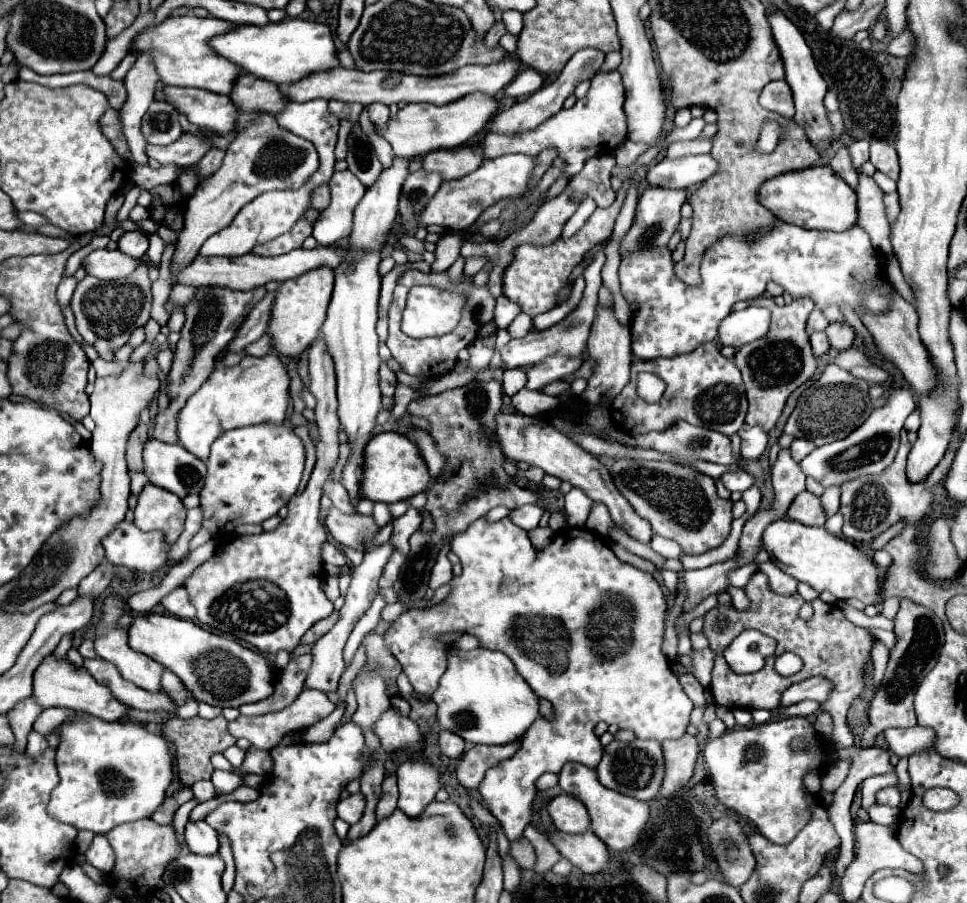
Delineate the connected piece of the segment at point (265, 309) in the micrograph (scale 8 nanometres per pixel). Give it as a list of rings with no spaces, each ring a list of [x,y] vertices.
[[[269,292],[253,310],[251,310],[251,316],[245,318],[243,326],[239,328],[235,340],[229,344],[229,350],[243,350],[247,344],[259,340],[263,334],[265,334],[265,326],[267,326],[267,320],[269,320],[269,314],[271,314],[271,302],[273,302],[275,294]]]

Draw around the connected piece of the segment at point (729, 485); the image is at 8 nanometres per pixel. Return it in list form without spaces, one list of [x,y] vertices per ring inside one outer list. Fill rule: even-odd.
[[[729,470],[729,472],[725,472],[725,474],[721,476],[721,482],[723,482],[725,488],[731,490],[731,492],[735,492],[735,490],[743,492],[743,490],[751,488],[755,480],[753,480],[753,476],[747,474],[745,470]]]

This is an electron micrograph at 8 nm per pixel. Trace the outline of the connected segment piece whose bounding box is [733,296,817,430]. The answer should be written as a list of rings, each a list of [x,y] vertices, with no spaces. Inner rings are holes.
[[[763,296],[763,298],[757,298],[755,304],[767,306],[771,310],[771,328],[763,340],[759,338],[751,342],[749,346],[741,346],[735,352],[733,362],[741,370],[743,384],[745,384],[745,396],[749,400],[745,428],[759,424],[763,430],[771,430],[779,420],[789,394],[795,388],[799,388],[803,382],[813,378],[817,370],[817,360],[813,356],[809,336],[805,332],[805,322],[811,310],[815,308],[815,302],[805,296],[805,298],[795,298],[791,304],[777,306],[773,298]]]

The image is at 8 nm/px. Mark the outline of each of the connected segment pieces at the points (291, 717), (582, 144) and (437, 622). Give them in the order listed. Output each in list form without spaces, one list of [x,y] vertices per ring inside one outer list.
[[[305,688],[299,698],[283,708],[281,712],[271,712],[265,716],[239,716],[235,722],[229,722],[229,732],[235,738],[247,738],[255,748],[261,750],[271,750],[273,746],[277,746],[281,742],[283,736],[291,734],[291,732],[303,732],[307,728],[311,728],[313,724],[317,724],[319,720],[327,718],[333,712],[333,702],[327,700],[327,696],[323,692],[313,692],[313,688]]]
[[[617,70],[605,72],[605,74],[595,74],[591,78],[591,88],[587,96],[579,98],[573,108],[563,108],[551,120],[545,120],[545,124],[539,124],[535,130],[525,130],[517,136],[507,136],[507,134],[495,134],[487,132],[481,140],[485,158],[499,158],[503,154],[527,154],[527,156],[537,156],[545,148],[555,148],[557,156],[565,162],[565,168],[551,168],[543,180],[539,182],[531,196],[527,198],[527,206],[538,198],[541,193],[548,190],[561,176],[575,176],[581,172],[585,162],[593,156],[599,156],[603,152],[613,152],[619,148],[627,138],[627,124],[625,124],[625,112],[623,112],[623,100],[625,100],[625,90],[621,84],[621,76]]]
[[[481,516],[465,532],[453,536],[451,550],[459,556],[462,565],[461,576],[449,582],[453,588],[451,594],[429,610],[403,612],[385,632],[385,640],[415,692],[435,692],[447,668],[447,644],[439,642],[437,636],[445,632],[467,632],[479,636],[483,648],[505,652],[531,690],[553,704],[553,719],[537,718],[525,732],[517,754],[489,770],[479,788],[489,812],[501,822],[507,840],[517,842],[531,822],[535,780],[541,774],[557,774],[565,762],[597,768],[601,746],[593,730],[599,720],[615,720],[619,728],[633,730],[637,738],[655,738],[663,742],[685,734],[693,702],[683,692],[667,656],[661,652],[665,596],[659,582],[649,572],[621,562],[597,534],[585,528],[563,528],[545,550],[535,552],[527,532],[509,518],[489,522]]]

